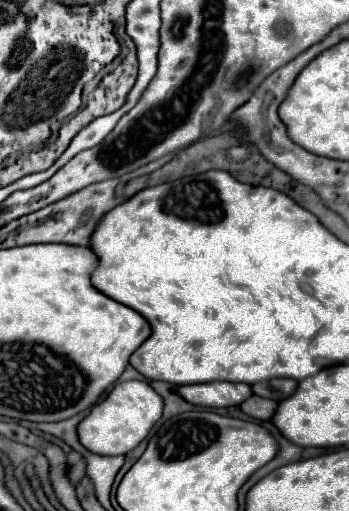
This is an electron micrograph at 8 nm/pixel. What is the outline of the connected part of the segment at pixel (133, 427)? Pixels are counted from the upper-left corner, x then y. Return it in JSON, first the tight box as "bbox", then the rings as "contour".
{"bbox":[79,380,163,456],"contour":[[[129,380],[115,384],[109,396],[97,404],[89,416],[85,416],[79,424],[79,440],[85,448],[99,452],[101,456],[127,454],[135,446],[139,446],[145,436],[151,432],[155,422],[163,416],[163,398],[143,380]]]}

